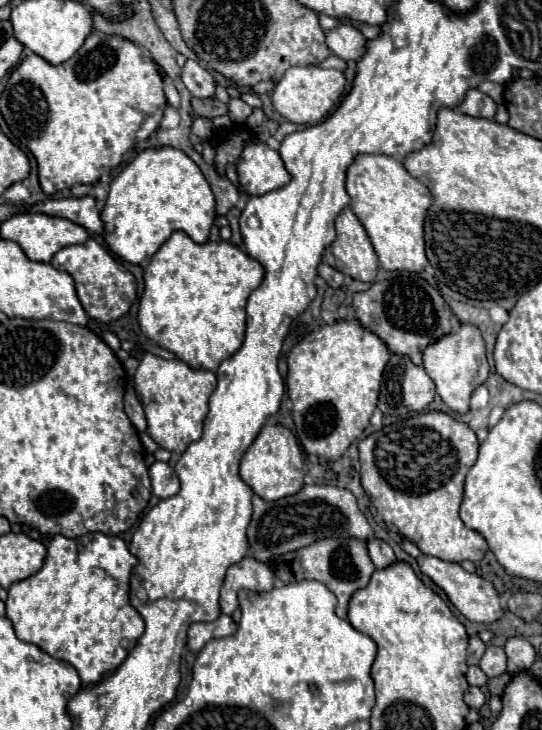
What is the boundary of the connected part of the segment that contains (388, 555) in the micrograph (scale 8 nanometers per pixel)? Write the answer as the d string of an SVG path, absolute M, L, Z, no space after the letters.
M372 538L372 540L366 542L366 546L368 546L370 558L376 564L376 568L386 568L388 564L394 562L394 552L392 552L392 548L384 540Z

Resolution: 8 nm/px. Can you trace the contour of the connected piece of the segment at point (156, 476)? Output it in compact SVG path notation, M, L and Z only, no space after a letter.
M154 462L150 466L150 480L152 480L152 492L158 498L170 498L180 490L178 476L172 466L166 462Z

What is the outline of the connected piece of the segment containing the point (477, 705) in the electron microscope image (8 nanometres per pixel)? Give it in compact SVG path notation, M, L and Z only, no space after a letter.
M472 686L472 688L468 688L468 690L466 690L466 694L464 694L464 702L466 702L470 708L480 710L480 708L482 708L482 704L486 702L486 698L484 698L484 694L482 694L482 690L480 690L480 688Z

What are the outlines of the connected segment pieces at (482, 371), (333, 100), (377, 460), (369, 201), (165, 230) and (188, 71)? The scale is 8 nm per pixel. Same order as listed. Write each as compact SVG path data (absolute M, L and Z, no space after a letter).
M460 324L458 332L450 332L448 336L442 336L440 340L428 344L428 348L424 350L422 366L434 380L436 392L448 404L448 408L460 414L468 412L472 392L488 378L488 360L482 332L478 328L472 328L472 324Z
M294 66L284 72L272 90L274 108L294 124L318 124L340 104L346 90L346 80L340 70L324 70L318 66Z
M428 410L420 414L412 414L406 420L398 420L390 426L384 426L378 432L372 432L364 440L360 440L360 478L366 494L370 496L372 504L376 506L378 514L382 514L384 524L388 528L396 528L404 538L414 542L424 554L436 556L448 562L462 562L472 560L478 562L484 558L488 550L488 542L476 530L464 526L458 516L458 508L462 502L464 492L464 476L472 468L478 456L478 438L474 430L462 422L452 418L440 410Z
M358 154L346 172L346 192L352 198L352 210L366 228L370 242L380 258L380 266L386 270L406 270L406 272L420 272L428 260L424 254L424 214L432 204L430 190L412 178L400 158L386 156L386 154Z
M160 146L160 148L146 148L142 150L110 184L110 194L106 206L102 210L104 220L104 240L122 260L130 264L142 264L144 260L152 258L152 254L168 240L168 236L176 230L186 232L194 242L202 244L208 240L212 222L216 218L214 208L214 194L210 184L206 182L200 168L178 148Z
M186 60L182 68L182 82L186 84L192 96L198 98L214 96L214 76L198 60Z

